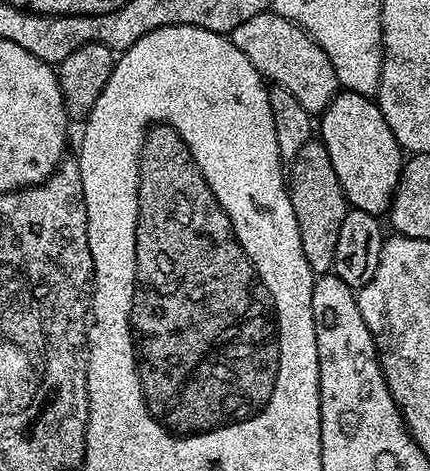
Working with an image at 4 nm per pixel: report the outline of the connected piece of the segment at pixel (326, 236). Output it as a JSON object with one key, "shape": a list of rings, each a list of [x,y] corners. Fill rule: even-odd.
{"shape":[[[311,139],[304,143],[304,147],[300,147],[300,155],[289,162],[288,188],[292,211],[296,211],[296,223],[300,227],[300,247],[304,247],[304,259],[308,259],[308,267],[316,275],[329,274],[334,267],[340,223],[344,223],[348,202],[340,187],[340,179],[336,179],[332,159],[328,159],[328,151],[321,140]]]}

